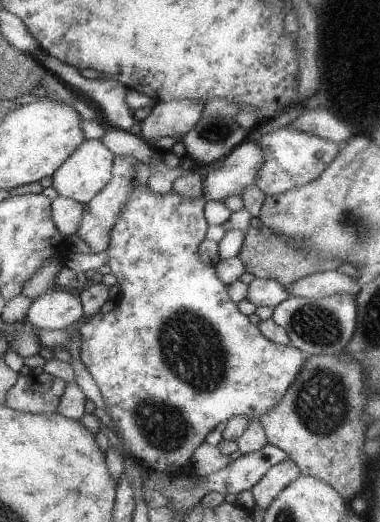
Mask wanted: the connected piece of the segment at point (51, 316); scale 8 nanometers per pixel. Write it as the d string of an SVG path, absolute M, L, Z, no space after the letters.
M52 291L33 299L25 319L39 329L56 330L71 328L83 315L79 295Z

